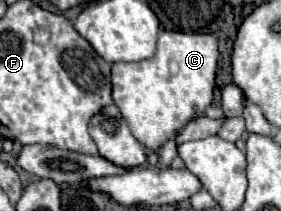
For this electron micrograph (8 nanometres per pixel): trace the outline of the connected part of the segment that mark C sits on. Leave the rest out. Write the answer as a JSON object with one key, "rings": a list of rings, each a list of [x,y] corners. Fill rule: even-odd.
{"rings":[[[161,30],[157,50],[141,62],[115,62],[111,66],[111,96],[133,136],[147,148],[159,150],[183,124],[201,116],[213,100],[217,72],[217,38],[213,34]]]}

